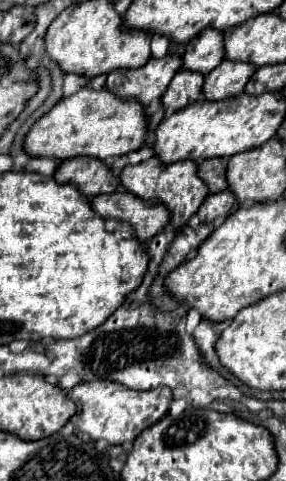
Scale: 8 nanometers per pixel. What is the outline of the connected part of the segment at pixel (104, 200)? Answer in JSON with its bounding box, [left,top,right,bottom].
[93,191,167,241]

